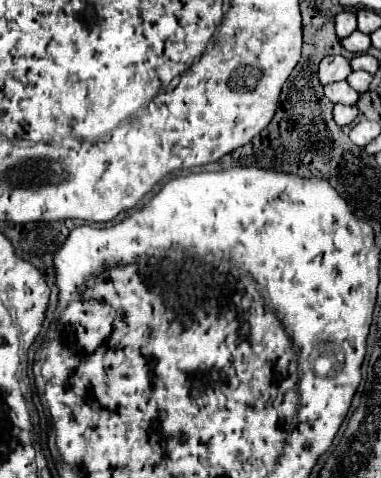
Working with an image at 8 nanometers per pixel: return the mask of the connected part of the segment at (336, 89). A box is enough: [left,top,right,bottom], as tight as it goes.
[325,81,359,105]

